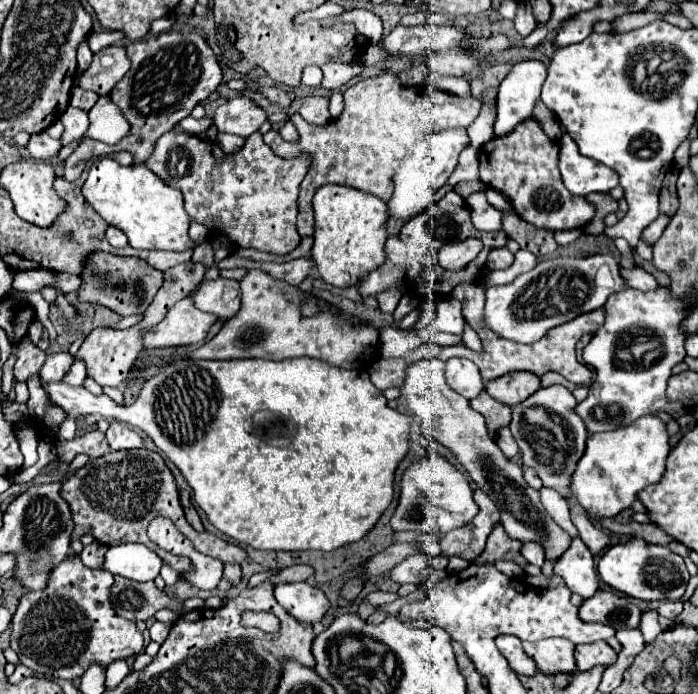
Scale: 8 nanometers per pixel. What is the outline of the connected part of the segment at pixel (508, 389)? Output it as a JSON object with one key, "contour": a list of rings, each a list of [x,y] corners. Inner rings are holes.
{"contour":[[[527,372],[505,374],[503,378],[491,380],[485,384],[485,392],[501,404],[515,406],[527,400],[535,390],[539,390],[539,376]]]}

